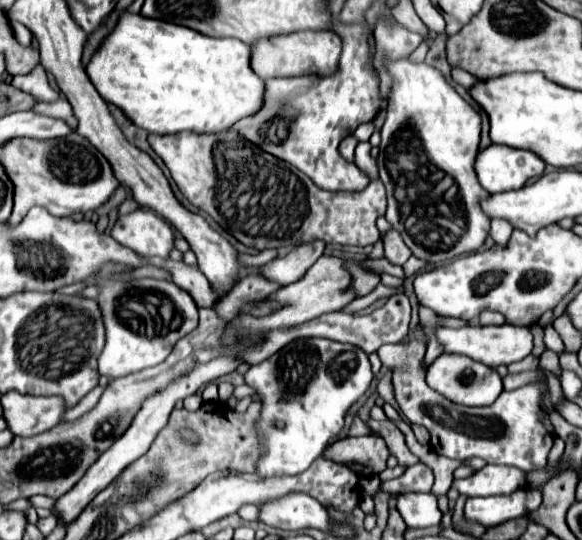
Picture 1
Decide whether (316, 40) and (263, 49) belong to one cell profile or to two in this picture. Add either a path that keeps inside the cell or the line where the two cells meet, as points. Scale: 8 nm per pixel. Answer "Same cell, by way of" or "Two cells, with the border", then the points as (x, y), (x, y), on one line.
Same cell, by way of (295, 49)

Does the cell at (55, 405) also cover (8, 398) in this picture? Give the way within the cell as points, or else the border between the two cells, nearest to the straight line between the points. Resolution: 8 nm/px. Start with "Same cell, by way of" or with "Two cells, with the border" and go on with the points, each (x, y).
Same cell, by way of (32, 401)

